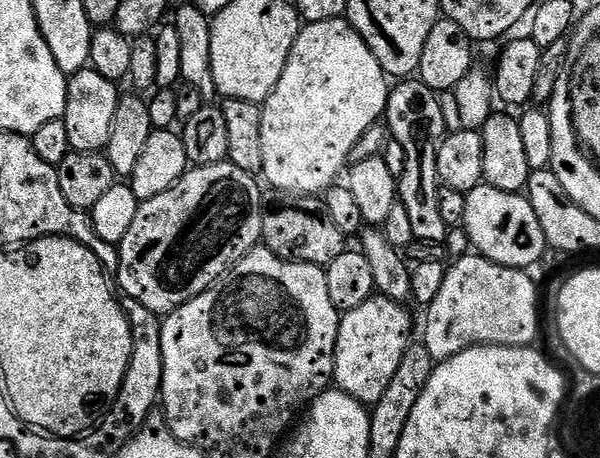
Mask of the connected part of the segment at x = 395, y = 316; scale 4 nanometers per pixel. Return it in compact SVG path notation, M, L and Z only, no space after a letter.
M376 294L362 306L341 315L334 384L365 406L374 406L386 394L386 386L390 386L390 378L394 378L394 370L398 370L398 362L402 362L402 354L406 354L413 339L412 316L404 307L401 301Z

